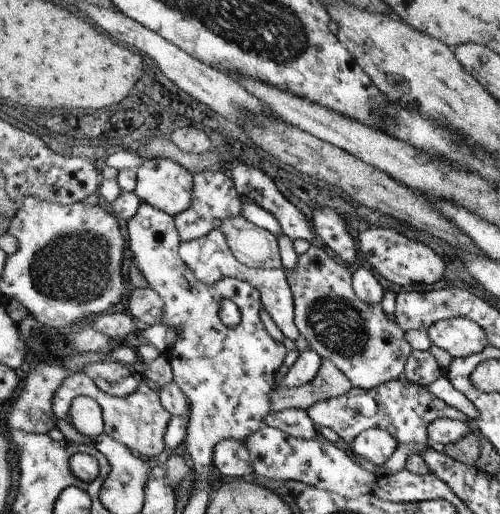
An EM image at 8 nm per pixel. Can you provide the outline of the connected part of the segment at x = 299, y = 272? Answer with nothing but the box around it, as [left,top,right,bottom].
[285,244,412,390]

